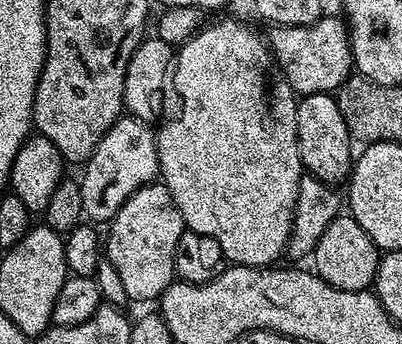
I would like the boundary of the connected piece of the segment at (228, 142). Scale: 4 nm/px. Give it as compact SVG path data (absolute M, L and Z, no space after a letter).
M224 17L221 21L209 20L204 28L198 30L189 41L179 46L174 53L174 64L170 70L171 88L176 88L176 97L180 100L180 110L176 117L155 130L156 150L160 164L159 176L162 184L168 188L178 211L182 215L185 226L193 233L210 235L218 239L218 247L222 247L225 258L232 265L259 265L271 266L281 256L285 256L288 247L288 237L292 233L292 221L296 217L296 200L300 194L300 179L305 176L306 170L300 152L298 151L298 119L296 118L296 102L298 94L290 87L284 78L280 66L276 64L276 57L268 47L267 40L260 37L244 21L235 21L232 17Z

